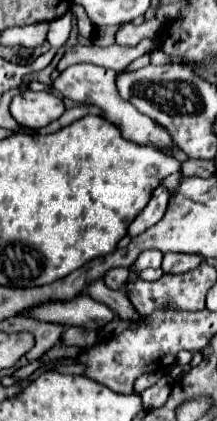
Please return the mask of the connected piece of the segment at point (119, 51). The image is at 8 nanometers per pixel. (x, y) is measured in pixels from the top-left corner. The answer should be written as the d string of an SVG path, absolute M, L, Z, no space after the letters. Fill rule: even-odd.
M144 39L136 47L120 47L120 45L82 47L82 45L76 45L76 47L68 49L68 53L60 59L58 67L62 71L62 69L66 69L68 65L74 65L74 63L94 63L94 65L102 65L102 67L108 67L108 69L114 69L114 71L122 71L134 59L148 53L150 49L152 49L152 39Z

